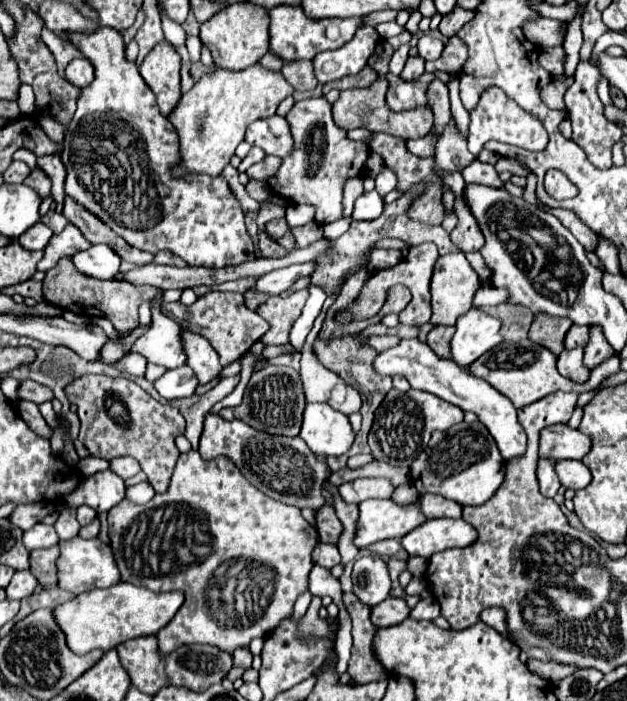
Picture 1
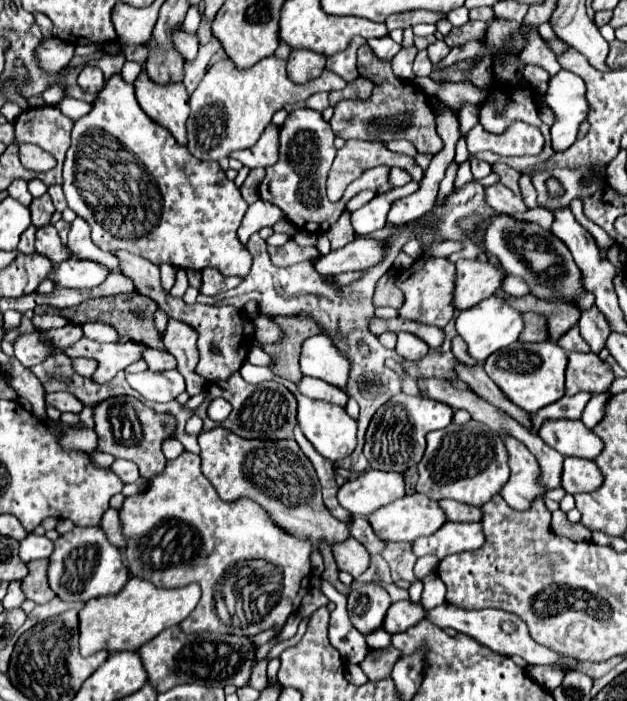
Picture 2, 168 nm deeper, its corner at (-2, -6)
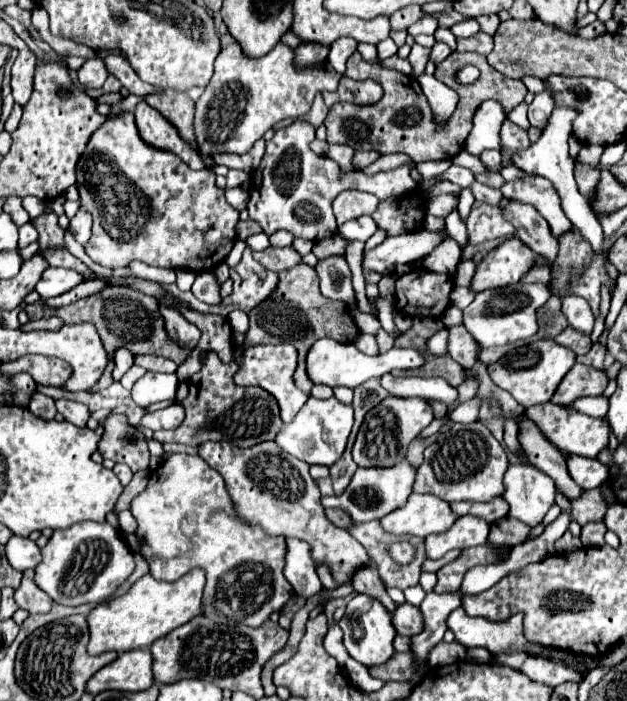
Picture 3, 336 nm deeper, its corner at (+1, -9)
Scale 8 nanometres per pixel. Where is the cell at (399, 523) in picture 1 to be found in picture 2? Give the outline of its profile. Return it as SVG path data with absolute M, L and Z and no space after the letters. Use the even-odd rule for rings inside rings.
M414 493L414 495L406 495L402 499L396 499L384 507L372 511L368 515L368 521L374 529L374 533L382 541L408 541L408 543L412 543L416 537L432 535L434 531L438 531L438 527L446 523L446 517L436 501L432 501L420 493Z

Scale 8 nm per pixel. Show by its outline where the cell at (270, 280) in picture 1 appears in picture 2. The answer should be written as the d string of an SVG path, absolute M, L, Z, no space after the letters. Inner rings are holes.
M354 239L352 243L322 255L314 263L314 271L322 277L338 275L344 271L362 271L376 265L384 255L384 243L372 243L372 239Z

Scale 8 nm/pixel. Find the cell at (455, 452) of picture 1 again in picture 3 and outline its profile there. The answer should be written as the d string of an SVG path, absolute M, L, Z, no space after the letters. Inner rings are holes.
M481 422L455 424L449 432L439 434L437 440L425 448L425 462L419 466L413 490L435 494L447 502L489 502L503 494L503 474L507 466L509 460L503 446Z

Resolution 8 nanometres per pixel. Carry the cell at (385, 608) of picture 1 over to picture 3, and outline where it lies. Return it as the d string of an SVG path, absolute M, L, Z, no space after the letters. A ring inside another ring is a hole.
M401 604L393 612L393 626L401 636L415 636L423 630L423 614L417 606Z

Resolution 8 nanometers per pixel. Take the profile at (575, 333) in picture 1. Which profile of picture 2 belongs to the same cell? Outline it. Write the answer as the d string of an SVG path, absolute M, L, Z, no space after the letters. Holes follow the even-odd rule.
M574 325L568 333L564 333L560 339L558 339L558 345L566 351L566 353L572 353L572 351L582 351L582 353L588 353L590 347L588 343L582 339L580 335L580 329L578 325Z

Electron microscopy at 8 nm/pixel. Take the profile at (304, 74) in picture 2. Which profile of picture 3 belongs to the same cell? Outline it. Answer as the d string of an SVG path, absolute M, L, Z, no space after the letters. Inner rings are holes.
M301 42L295 48L295 62L297 66L309 66L309 64L319 64L325 62L329 54L327 46L321 46L319 42Z

